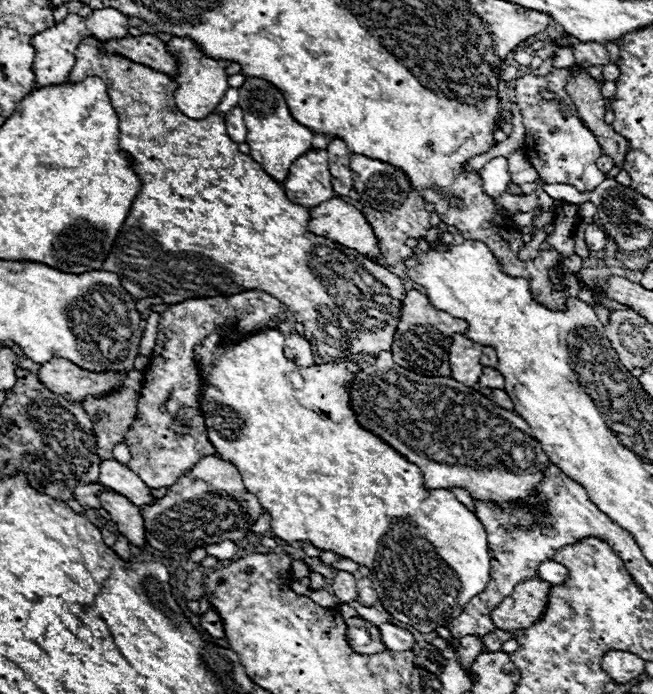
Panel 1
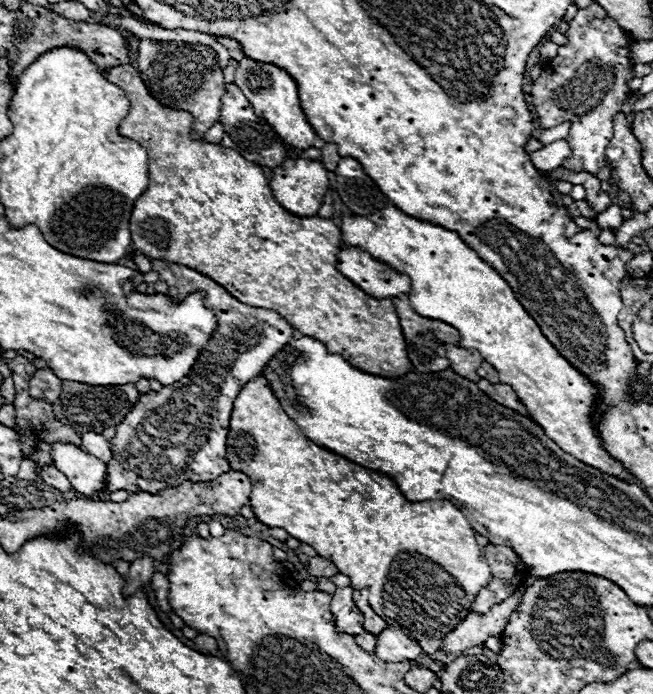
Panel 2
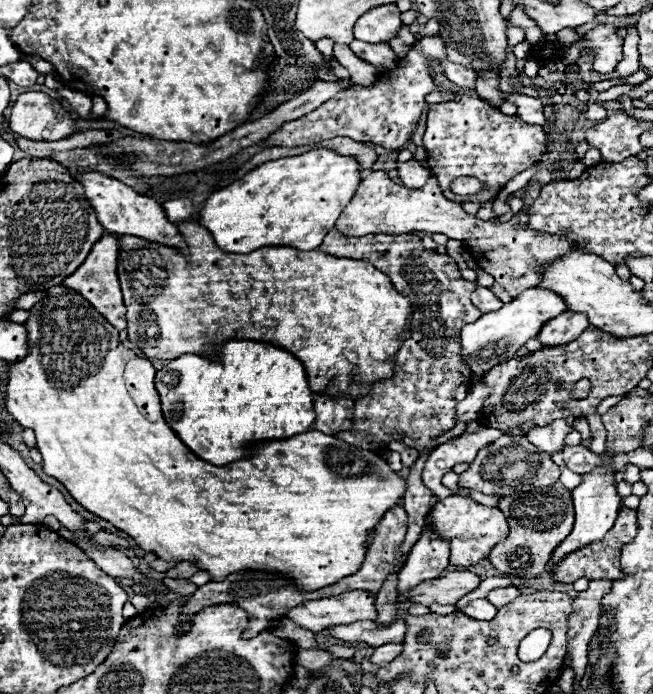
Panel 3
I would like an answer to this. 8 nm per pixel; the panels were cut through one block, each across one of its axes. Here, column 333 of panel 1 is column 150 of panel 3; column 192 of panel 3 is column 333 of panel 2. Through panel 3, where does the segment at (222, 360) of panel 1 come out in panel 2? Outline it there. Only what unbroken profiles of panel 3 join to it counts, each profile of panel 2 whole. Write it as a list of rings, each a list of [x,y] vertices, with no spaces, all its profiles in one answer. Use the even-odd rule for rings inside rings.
[[[256,376],[256,378],[252,378],[248,384],[244,384],[244,388],[240,390],[240,396],[234,400],[234,410],[232,410],[232,420],[230,420],[230,432],[228,432],[228,440],[226,440],[226,450],[228,450],[228,462],[230,462],[230,468],[232,470],[238,470],[238,472],[244,472],[250,480],[252,480],[252,484],[254,484],[254,488],[252,488],[252,496],[250,496],[250,506],[252,506],[252,510],[254,510],[254,514],[256,514],[256,518],[262,522],[262,524],[266,524],[266,526],[270,526],[270,528],[282,528],[282,530],[286,530],[292,538],[296,538],[296,540],[300,540],[300,542],[306,542],[306,544],[310,544],[310,546],[314,546],[314,550],[318,552],[318,556],[322,556],[322,558],[326,558],[326,560],[330,560],[330,562],[334,562],[334,566],[338,568],[338,572],[340,574],[346,574],[348,578],[350,578],[350,586],[352,588],[370,588],[370,606],[374,608],[374,612],[376,614],[380,614],[388,624],[394,624],[394,626],[400,626],[400,628],[406,628],[408,632],[412,632],[412,634],[416,634],[416,636],[426,636],[426,638],[442,638],[442,636],[446,636],[448,632],[452,632],[466,616],[468,616],[468,610],[470,610],[470,604],[474,602],[474,598],[476,598],[476,594],[478,594],[478,590],[484,586],[484,584],[488,584],[490,580],[492,580],[492,574],[490,574],[490,566],[486,564],[486,560],[484,560],[484,556],[482,556],[482,552],[480,552],[480,548],[478,548],[478,544],[476,544],[476,532],[472,530],[472,526],[470,526],[470,522],[466,520],[466,516],[452,504],[452,502],[448,502],[448,500],[426,500],[426,502],[408,502],[404,496],[402,496],[402,492],[398,490],[398,486],[394,484],[394,480],[392,478],[388,478],[388,476],[384,476],[384,474],[378,474],[378,472],[374,472],[374,470],[368,470],[368,468],[362,468],[362,466],[358,466],[358,464],[354,464],[354,462],[350,462],[350,460],[344,460],[342,456],[338,456],[338,454],[334,454],[334,452],[328,452],[328,450],[324,450],[324,448],[320,448],[320,446],[316,446],[316,444],[312,444],[312,440],[308,440],[302,432],[300,432],[300,428],[298,428],[298,424],[282,410],[282,406],[280,406],[280,402],[278,402],[278,398],[274,396],[274,392],[272,392],[272,388],[270,388],[270,384],[268,384],[268,380],[264,378],[264,376]],[[434,564],[438,564],[444,572],[448,572],[452,578],[454,578],[454,584],[464,592],[464,596],[474,596],[474,598],[448,598],[450,596],[450,582],[444,582],[444,580],[440,580],[440,578],[434,578]]]

